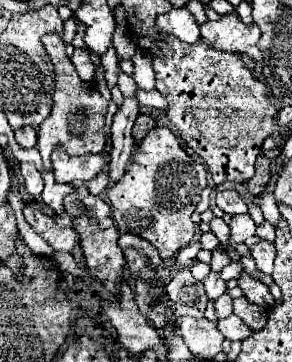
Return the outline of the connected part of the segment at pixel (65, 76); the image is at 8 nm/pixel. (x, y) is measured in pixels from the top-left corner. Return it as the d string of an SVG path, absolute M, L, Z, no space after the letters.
M56 35L44 37L44 47L54 63L56 73L56 91L54 91L54 105L48 121L38 129L38 149L44 161L44 171L52 171L52 151L62 145L66 155L84 155L84 153L100 153L106 143L104 135L104 115L108 101L100 101L102 95L94 89L82 89L82 81L76 73L76 67L64 53L64 43Z

